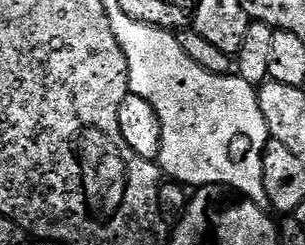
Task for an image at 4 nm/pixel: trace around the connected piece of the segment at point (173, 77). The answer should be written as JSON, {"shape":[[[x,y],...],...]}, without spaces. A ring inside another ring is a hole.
{"shape":[[[137,22],[128,28],[127,32],[117,31],[116,36],[128,60],[130,93],[148,100],[162,125],[161,173],[190,188],[225,186],[252,200],[252,204],[261,210],[269,211],[270,201],[262,179],[262,153],[270,138],[270,130],[258,103],[258,90],[237,76],[213,74],[200,68],[200,64],[180,48],[177,37],[161,26]]]}

